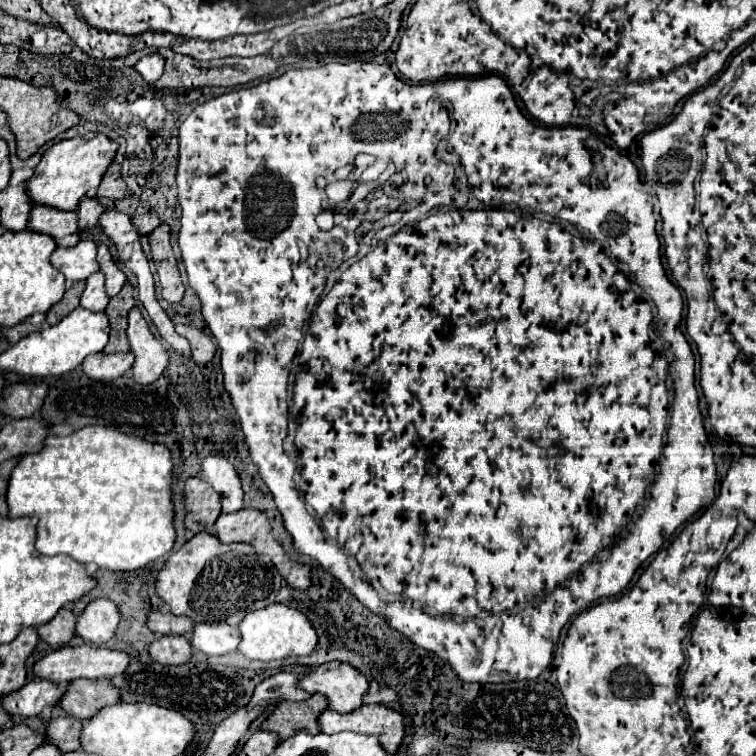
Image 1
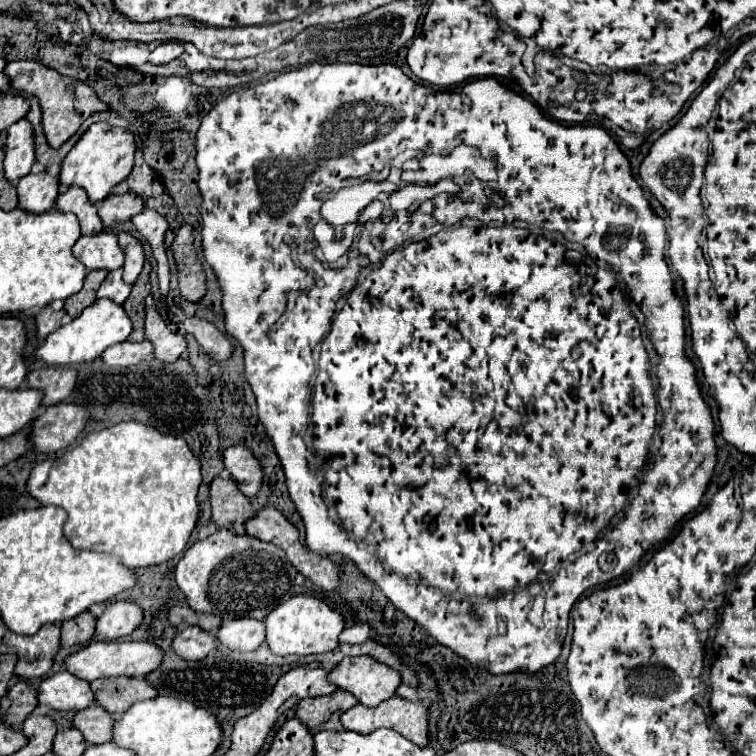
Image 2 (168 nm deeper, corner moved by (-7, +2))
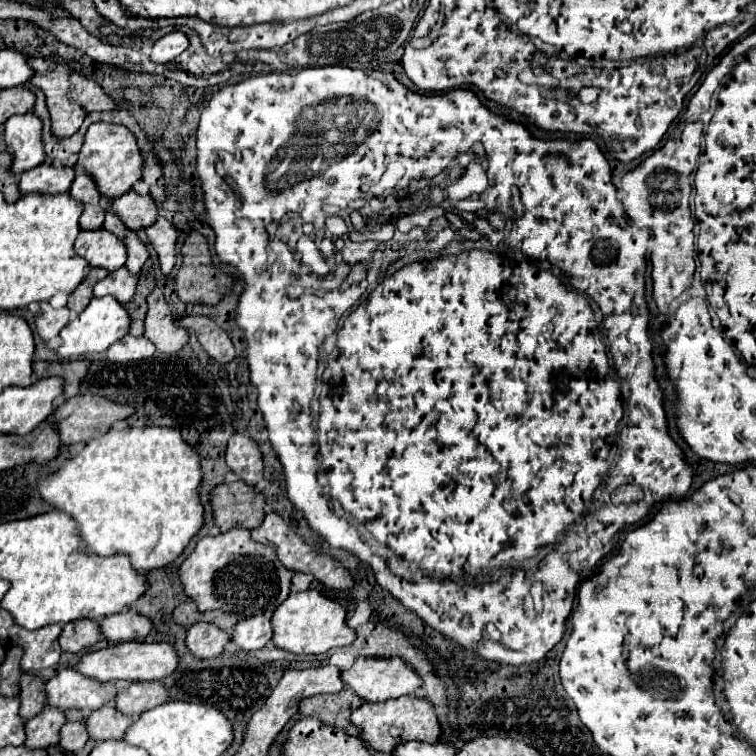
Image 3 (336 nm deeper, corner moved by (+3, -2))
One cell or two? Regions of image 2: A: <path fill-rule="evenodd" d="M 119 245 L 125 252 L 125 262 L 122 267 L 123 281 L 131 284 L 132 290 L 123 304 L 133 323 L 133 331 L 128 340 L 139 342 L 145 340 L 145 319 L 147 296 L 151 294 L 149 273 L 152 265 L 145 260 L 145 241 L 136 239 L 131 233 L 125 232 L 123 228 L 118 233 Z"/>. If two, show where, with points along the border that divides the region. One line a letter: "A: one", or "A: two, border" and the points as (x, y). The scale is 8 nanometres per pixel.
A: two, border (146, 262), (139, 274), (132, 285)

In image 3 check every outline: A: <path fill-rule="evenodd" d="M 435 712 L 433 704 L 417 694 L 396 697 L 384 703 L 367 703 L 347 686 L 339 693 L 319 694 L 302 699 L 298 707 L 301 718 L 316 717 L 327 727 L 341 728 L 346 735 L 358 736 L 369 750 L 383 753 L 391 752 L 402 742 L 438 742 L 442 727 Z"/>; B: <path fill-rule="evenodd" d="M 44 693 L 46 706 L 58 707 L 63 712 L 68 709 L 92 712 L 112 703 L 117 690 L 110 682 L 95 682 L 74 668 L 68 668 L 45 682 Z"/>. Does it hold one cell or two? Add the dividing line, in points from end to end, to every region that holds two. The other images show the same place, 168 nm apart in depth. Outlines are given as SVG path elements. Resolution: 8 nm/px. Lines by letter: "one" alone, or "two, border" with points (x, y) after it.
A: two, border (366, 702), (361, 704), (349, 716), (350, 722), (358, 730), (358, 735)
B: one

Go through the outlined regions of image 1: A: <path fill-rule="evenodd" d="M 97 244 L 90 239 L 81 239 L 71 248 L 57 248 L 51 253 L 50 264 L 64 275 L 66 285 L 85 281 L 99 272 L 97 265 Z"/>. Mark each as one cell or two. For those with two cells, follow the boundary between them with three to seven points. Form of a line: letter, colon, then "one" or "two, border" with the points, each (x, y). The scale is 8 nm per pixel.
A: one

